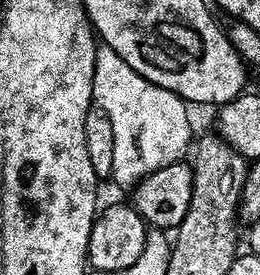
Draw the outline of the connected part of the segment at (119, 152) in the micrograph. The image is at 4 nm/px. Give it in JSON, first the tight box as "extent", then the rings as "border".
{"extent":[93,44,193,187],"border":[[[100,44],[95,50],[93,101],[98,108],[105,111],[105,115],[109,115],[109,123],[115,125],[113,171],[110,176],[112,182],[116,181],[119,185],[134,187],[143,178],[149,176],[155,168],[160,169],[174,161],[184,160],[188,156],[189,146],[193,141],[191,121],[187,118],[188,102],[173,91],[169,91],[165,87],[157,87],[157,83],[149,83],[149,79],[137,75],[137,71],[133,71],[133,67],[129,67],[129,63],[125,63],[125,59],[121,59],[121,55],[117,55],[117,51],[113,51],[104,44]]]}

